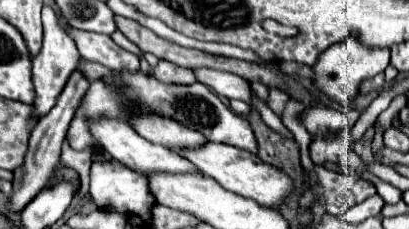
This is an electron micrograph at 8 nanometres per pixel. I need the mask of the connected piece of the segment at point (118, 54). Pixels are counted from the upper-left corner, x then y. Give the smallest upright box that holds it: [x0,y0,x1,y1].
[59,17,139,71]

